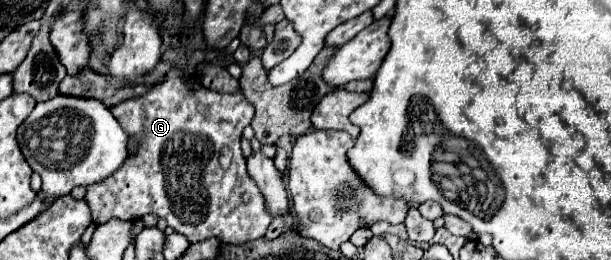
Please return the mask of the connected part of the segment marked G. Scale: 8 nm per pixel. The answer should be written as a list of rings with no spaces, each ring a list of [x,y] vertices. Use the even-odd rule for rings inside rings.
[[[178,76],[154,86],[144,96],[134,96],[120,102],[110,110],[129,137],[138,137],[138,156],[130,156],[124,166],[102,184],[88,186],[84,200],[92,210],[94,224],[104,224],[112,218],[138,220],[152,212],[158,218],[164,218],[174,232],[184,234],[192,244],[206,238],[218,238],[226,244],[244,244],[264,236],[274,216],[268,212],[258,184],[248,176],[246,158],[240,150],[238,138],[254,116],[254,106],[244,98],[242,92],[212,94],[212,90],[198,86],[196,78]],[[212,124],[216,124],[216,128],[228,140],[212,140]]]

